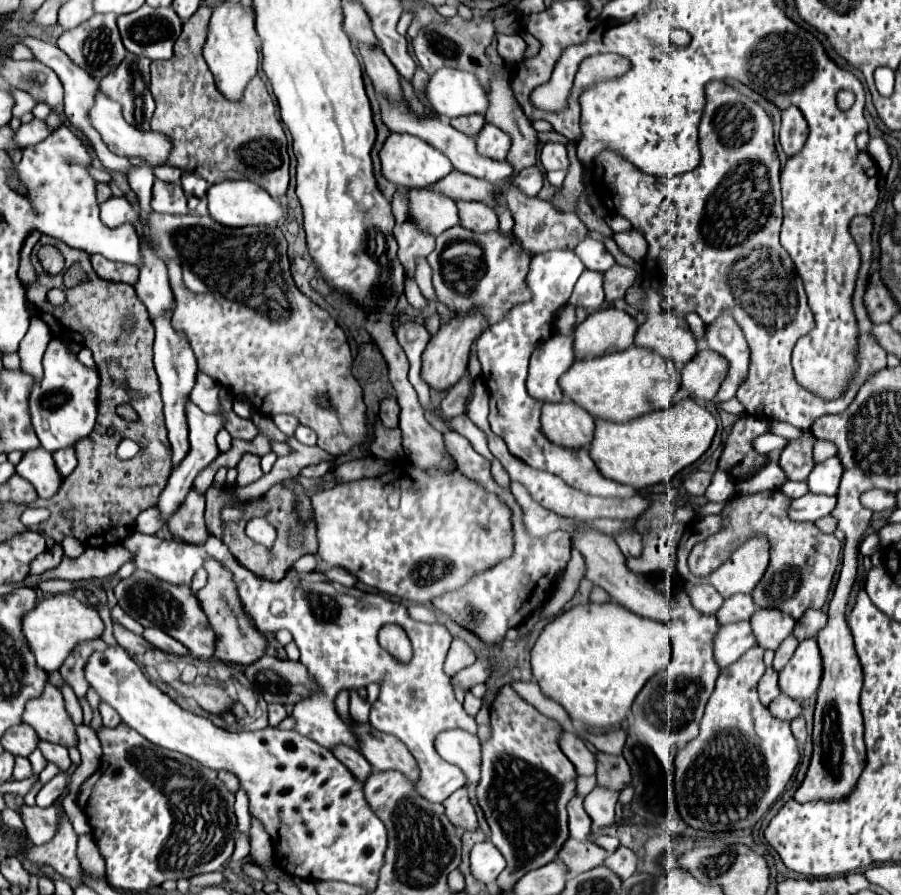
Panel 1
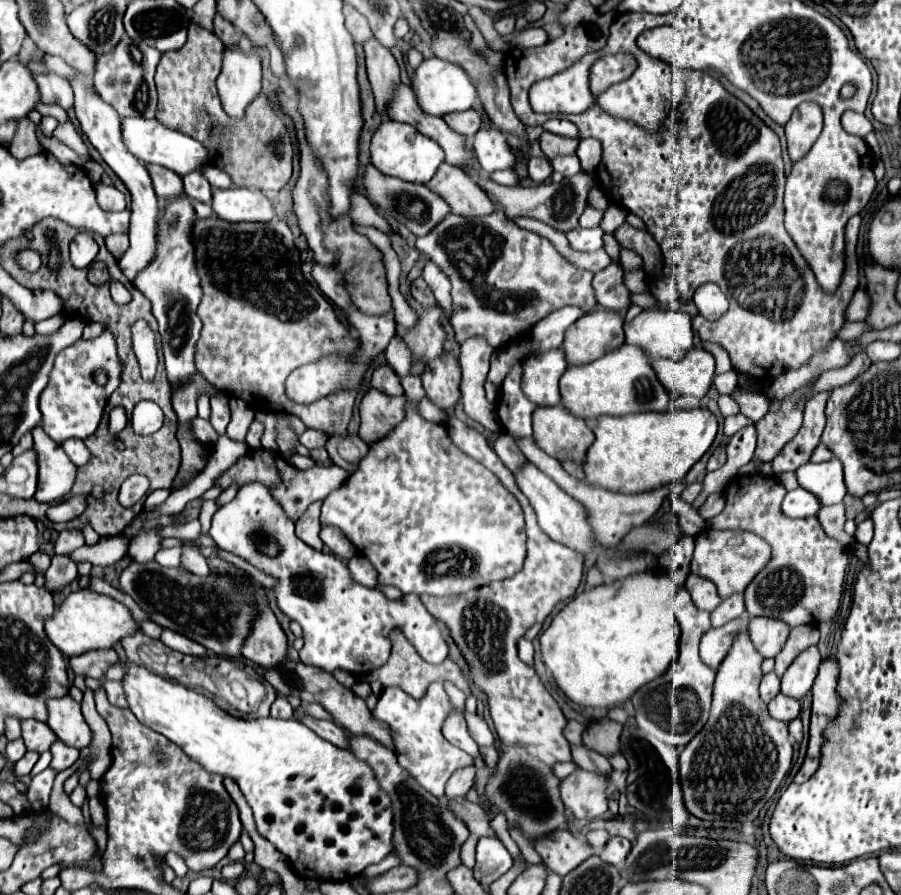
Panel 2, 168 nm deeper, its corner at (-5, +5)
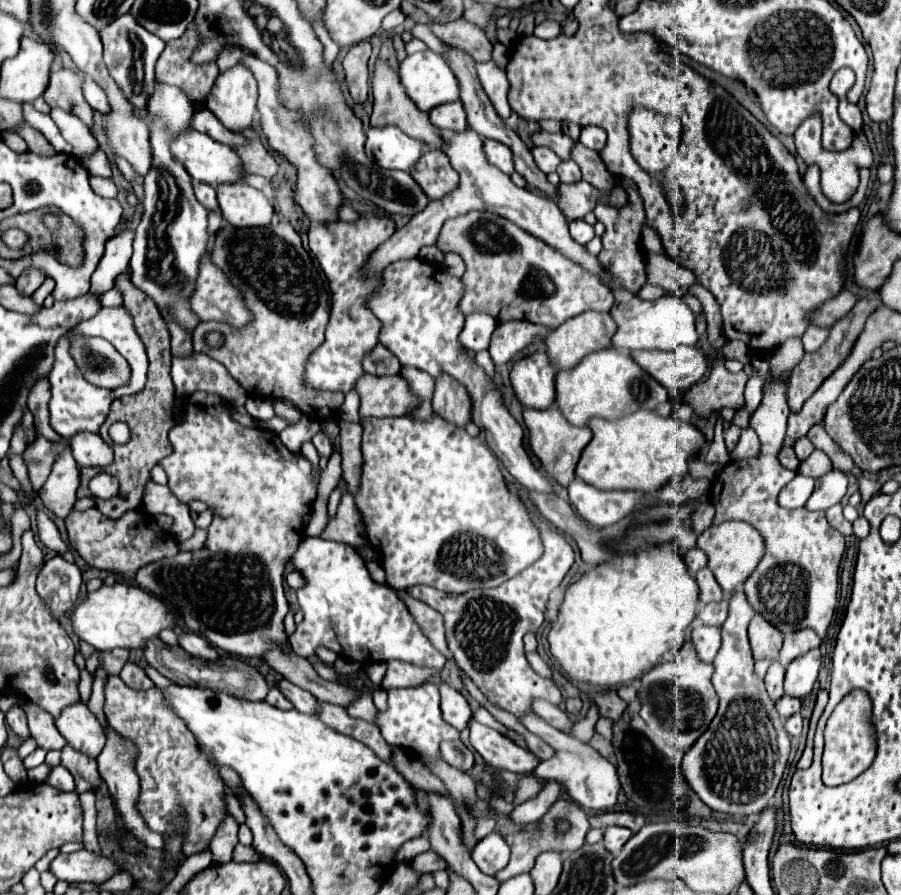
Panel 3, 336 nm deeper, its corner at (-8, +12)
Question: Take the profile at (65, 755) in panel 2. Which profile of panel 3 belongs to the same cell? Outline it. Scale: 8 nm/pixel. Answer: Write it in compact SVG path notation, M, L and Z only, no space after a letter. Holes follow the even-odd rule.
M72 746L62 748L62 766L68 768L76 780L76 792L82 794L86 790L98 790L100 788L100 774L94 758L88 758L80 752L76 752Z

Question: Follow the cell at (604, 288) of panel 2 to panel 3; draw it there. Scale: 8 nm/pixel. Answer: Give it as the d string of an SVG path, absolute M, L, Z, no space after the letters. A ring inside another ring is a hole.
M620 178L620 186L628 192L628 202L624 206L604 206L598 204L594 208L594 214L598 222L606 226L606 232L602 234L602 250L598 254L598 260L602 266L612 272L622 286L626 286L632 292L638 292L646 282L646 264L644 264L644 252L640 248L642 244L642 224L644 224L644 208L642 198L638 196L638 188L628 178Z

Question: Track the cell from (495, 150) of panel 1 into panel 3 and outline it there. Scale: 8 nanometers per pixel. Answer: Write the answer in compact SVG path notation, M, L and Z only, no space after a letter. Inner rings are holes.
M486 140L484 142L484 152L488 156L488 160L498 166L502 172L506 174L514 174L514 156L512 156L512 150L498 142L498 140Z

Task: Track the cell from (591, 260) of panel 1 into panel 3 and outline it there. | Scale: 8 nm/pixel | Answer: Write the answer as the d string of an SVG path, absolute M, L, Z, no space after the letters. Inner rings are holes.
M572 220L570 222L570 234L578 244L586 244L594 238L594 228L586 224L584 220Z

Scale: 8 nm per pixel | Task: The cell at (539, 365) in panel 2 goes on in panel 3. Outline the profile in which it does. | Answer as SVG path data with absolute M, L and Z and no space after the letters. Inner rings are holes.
M544 348L518 360L510 370L510 382L524 408L550 408L554 404L556 368L550 364Z

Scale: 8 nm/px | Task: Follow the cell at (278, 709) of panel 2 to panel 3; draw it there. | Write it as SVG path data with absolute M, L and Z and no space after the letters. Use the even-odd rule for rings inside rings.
M270 688L268 696L266 696L266 702L272 704L272 706L276 706L276 708L280 708L280 710L290 710L290 708L294 708L294 704L290 704L290 700L286 700L284 694L282 694L278 688Z

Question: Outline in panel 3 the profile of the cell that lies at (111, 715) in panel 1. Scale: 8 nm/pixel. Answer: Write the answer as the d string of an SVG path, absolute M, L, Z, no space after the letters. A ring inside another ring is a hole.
M128 662L122 672L120 672L120 678L134 690L148 690L148 688L154 688L154 682L148 678L148 674L144 672L144 668L140 668L138 664L132 664Z

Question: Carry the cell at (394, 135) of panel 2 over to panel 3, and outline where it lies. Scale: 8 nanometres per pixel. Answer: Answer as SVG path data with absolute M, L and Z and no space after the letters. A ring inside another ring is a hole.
M370 128L366 140L366 154L380 166L390 170L410 170L426 146L398 128Z

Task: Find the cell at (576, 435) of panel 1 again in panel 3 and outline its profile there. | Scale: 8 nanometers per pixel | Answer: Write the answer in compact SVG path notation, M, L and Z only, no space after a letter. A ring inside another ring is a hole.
M550 406L546 410L526 408L522 412L522 416L524 416L524 424L528 428L528 444L530 444L532 452L538 456L542 470L546 472L546 476L550 476L552 480L556 480L560 486L566 488L570 484L570 480L574 480L574 468L578 464L578 458L580 458L584 446L592 438L590 428L588 426L576 428L576 426L568 424L556 406Z

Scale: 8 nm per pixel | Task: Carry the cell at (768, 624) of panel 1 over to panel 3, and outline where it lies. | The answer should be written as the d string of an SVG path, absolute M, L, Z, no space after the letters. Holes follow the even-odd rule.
M754 616L748 626L748 640L754 660L776 660L782 648L782 634L762 616Z

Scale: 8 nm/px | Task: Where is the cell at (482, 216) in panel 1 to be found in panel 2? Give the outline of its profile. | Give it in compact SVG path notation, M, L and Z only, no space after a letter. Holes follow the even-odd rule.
M443 163L439 167L427 187L435 193L441 193L455 215L483 217L491 215L497 209L489 195L467 173L449 163Z

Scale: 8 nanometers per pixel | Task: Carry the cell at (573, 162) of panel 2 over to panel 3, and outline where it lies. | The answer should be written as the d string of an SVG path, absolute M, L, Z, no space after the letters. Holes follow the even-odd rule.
M566 160L558 166L558 176L560 176L560 182L562 184L572 184L572 182L578 182L580 180L580 168L574 160Z

